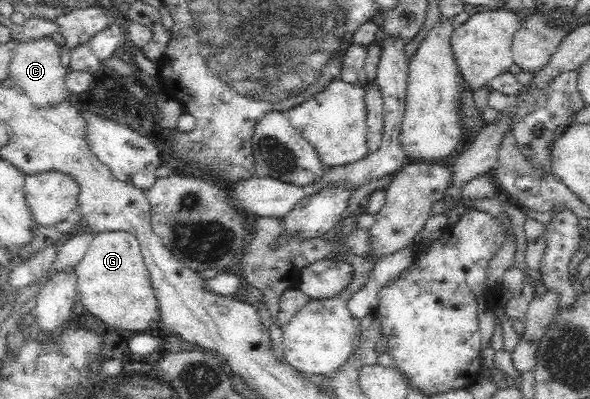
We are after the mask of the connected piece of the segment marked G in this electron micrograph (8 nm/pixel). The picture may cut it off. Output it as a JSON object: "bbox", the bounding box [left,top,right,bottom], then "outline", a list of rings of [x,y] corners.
{"bbox":[73,231,158,333],"outline":[[[122,231],[97,233],[85,256],[73,267],[84,308],[107,326],[134,333],[148,331],[158,314],[156,295],[139,246],[133,234]]]}

